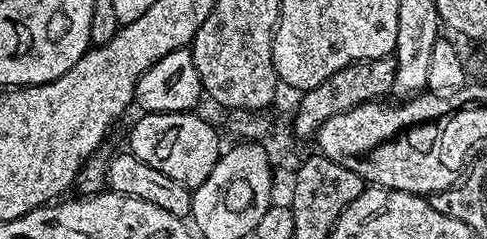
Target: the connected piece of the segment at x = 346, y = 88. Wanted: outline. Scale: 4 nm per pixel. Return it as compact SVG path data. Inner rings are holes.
M394 55L382 56L376 60L362 60L345 66L341 70L337 70L337 74L325 78L325 82L321 82L321 86L306 89L295 116L294 133L296 137L314 137L318 133L319 127L329 118L333 118L333 114L341 114L345 110L353 110L359 104L379 102L390 97L393 78L396 74L397 65Z

